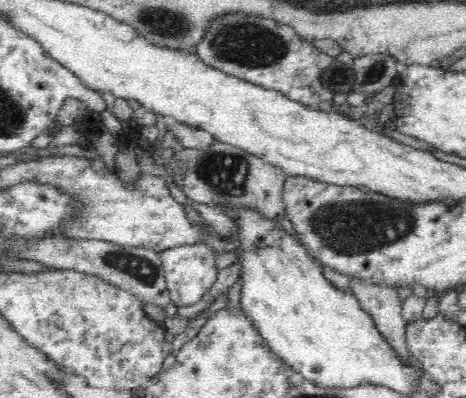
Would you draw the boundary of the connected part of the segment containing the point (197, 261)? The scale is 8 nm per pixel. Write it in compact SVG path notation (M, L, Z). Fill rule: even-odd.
M205 243L176 246L159 254L165 271L169 295L175 307L191 307L203 298L217 280L217 253Z

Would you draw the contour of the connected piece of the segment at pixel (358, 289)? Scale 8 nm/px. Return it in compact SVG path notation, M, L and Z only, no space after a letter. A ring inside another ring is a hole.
M364 280L350 281L352 293L365 312L374 319L376 329L407 365L413 361L406 339L407 324L402 317L402 303L394 287L374 286Z

